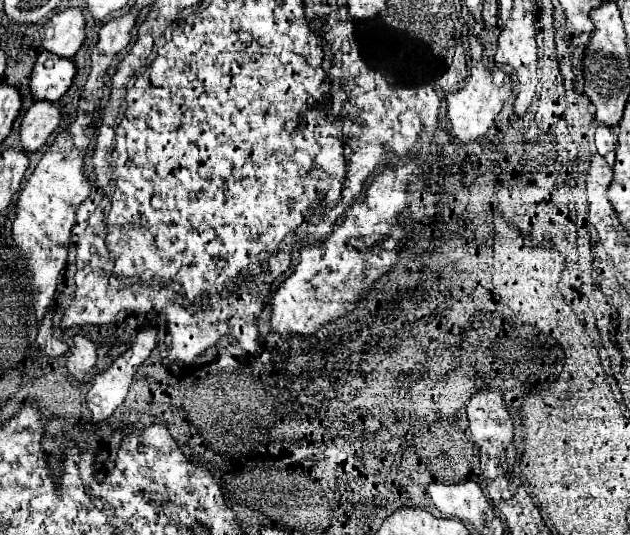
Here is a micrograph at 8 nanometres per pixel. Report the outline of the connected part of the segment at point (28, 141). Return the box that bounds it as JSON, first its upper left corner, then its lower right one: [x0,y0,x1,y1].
[20,101,60,153]

